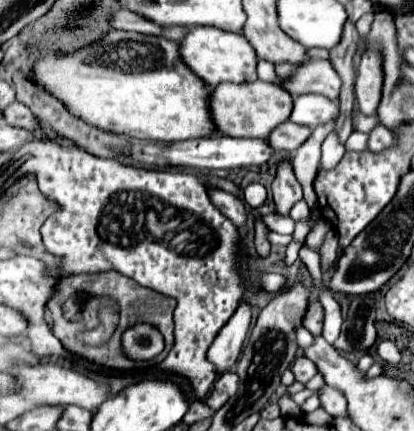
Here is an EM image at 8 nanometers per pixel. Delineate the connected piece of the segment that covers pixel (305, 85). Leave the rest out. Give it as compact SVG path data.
M312 59L308 63L302 63L294 69L294 73L280 83L286 91L290 91L292 97L304 95L304 93L318 93L328 99L338 99L340 93L340 77L334 71L332 63L326 59Z

